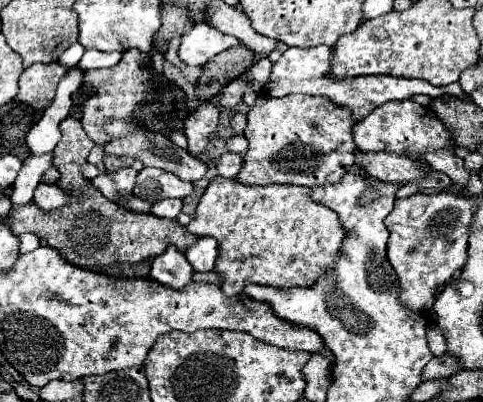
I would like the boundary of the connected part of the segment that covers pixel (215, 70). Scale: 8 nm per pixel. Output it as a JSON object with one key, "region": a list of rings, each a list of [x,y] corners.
{"region":[[[237,45],[233,49],[227,49],[219,55],[215,55],[205,67],[203,67],[203,75],[199,77],[199,83],[195,87],[195,93],[199,95],[199,99],[207,101],[207,99],[215,99],[227,81],[243,75],[253,63],[255,63],[255,55],[253,51],[247,51],[247,47]]]}

